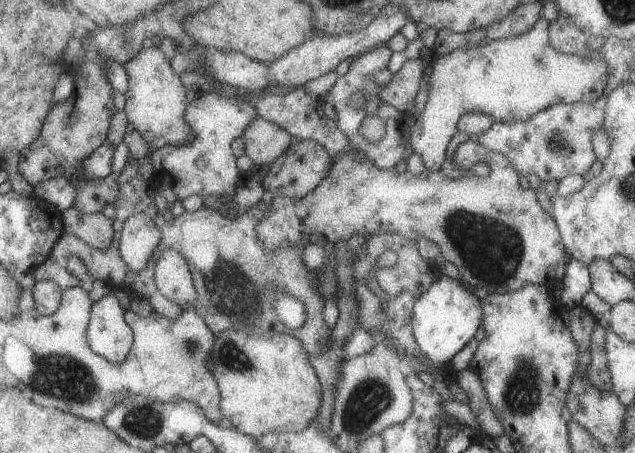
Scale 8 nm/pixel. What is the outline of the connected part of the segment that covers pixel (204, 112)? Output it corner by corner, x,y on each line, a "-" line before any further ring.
202,92
185,105
184,120
192,131
189,143
164,145
148,156
154,170
154,183
169,184
175,198
181,201
190,195
215,196
230,202
235,195
241,171
236,167
230,144
243,135
244,129
256,118
253,106
244,98
229,99
224,95

